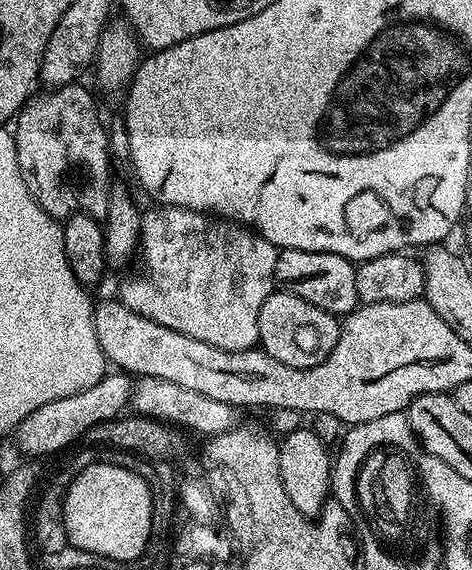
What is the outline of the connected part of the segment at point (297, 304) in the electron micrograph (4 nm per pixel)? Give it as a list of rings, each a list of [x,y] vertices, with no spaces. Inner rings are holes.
[[[274,291],[263,299],[263,307],[259,307],[259,345],[271,359],[279,359],[279,363],[287,363],[287,367],[310,369],[335,347],[341,334],[338,318],[331,313],[324,313],[319,307],[307,303],[307,299],[299,299],[299,295],[291,295],[284,291]]]

